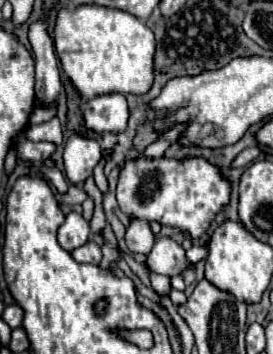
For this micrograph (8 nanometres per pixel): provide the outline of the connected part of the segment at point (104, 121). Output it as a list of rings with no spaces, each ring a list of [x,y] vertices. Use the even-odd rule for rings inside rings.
[[[107,93],[99,95],[87,101],[87,107],[83,111],[85,125],[97,133],[119,133],[125,131],[129,109],[123,93]]]

